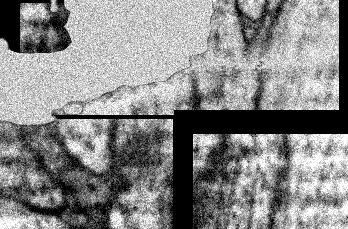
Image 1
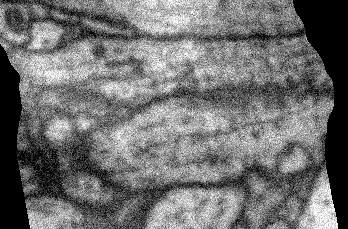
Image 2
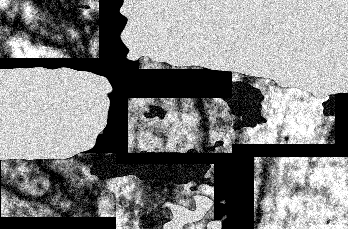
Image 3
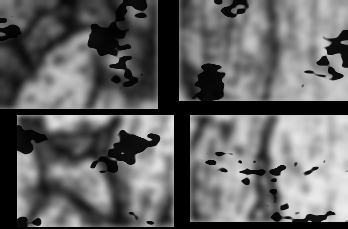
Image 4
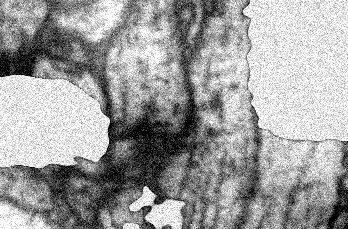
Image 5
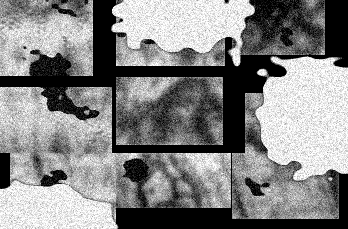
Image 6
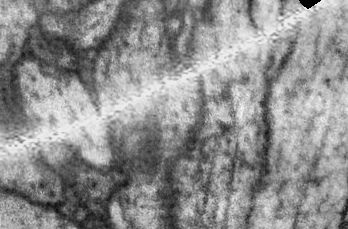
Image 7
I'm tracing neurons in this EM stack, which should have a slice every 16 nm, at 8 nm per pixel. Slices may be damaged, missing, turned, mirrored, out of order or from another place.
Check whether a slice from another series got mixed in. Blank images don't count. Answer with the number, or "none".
none

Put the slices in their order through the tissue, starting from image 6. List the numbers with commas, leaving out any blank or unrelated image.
6, 2, 3, 1, 7, 5, 4

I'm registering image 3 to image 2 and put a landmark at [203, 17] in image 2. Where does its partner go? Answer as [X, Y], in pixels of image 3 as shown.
[286, 165]

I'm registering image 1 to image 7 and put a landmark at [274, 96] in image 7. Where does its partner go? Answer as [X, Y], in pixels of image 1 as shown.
[266, 93]

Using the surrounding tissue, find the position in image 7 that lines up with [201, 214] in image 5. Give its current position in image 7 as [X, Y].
[212, 209]

